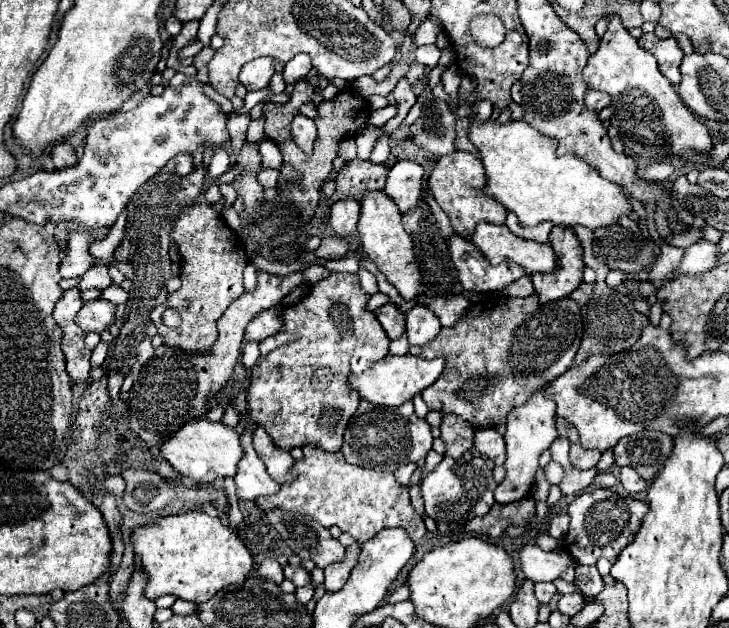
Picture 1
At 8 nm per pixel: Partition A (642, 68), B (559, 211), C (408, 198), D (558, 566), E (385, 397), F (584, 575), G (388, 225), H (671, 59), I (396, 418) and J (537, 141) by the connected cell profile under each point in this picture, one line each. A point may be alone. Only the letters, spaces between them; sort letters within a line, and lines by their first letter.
A
B J
C
D
E
F
G
H
I

